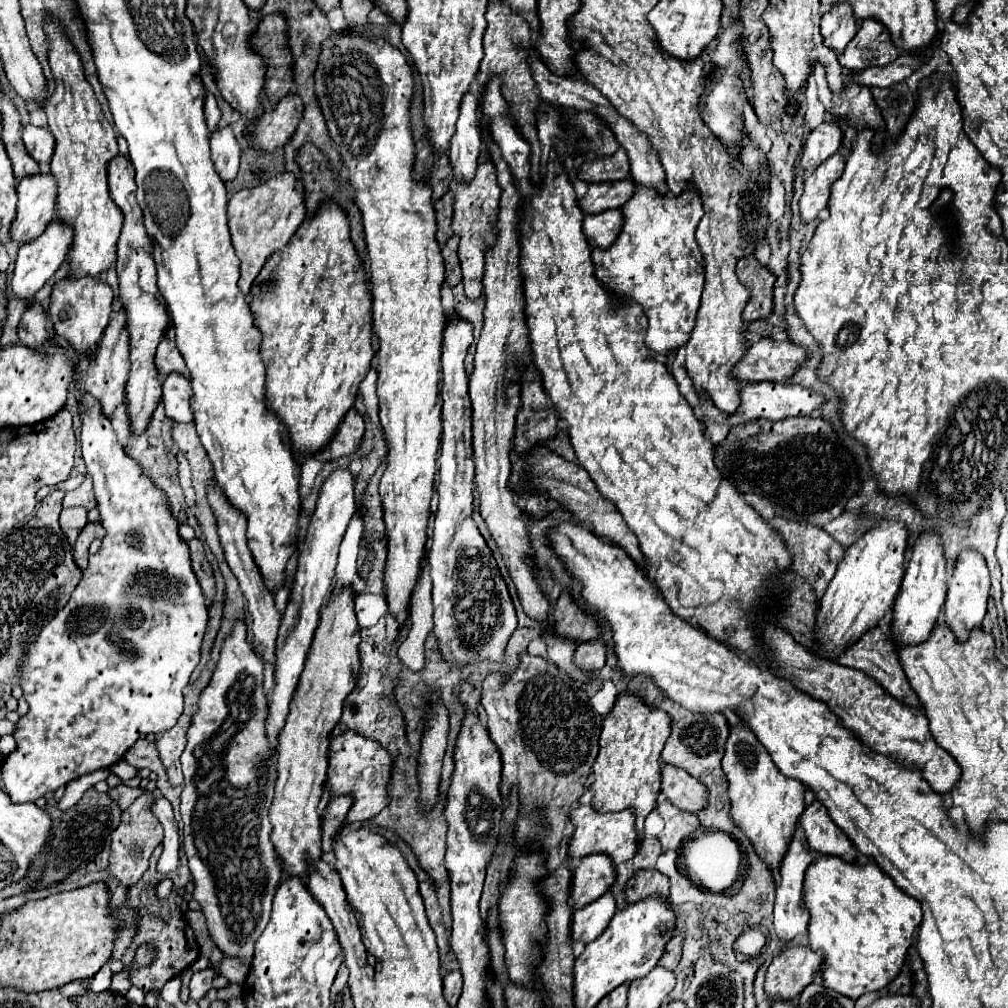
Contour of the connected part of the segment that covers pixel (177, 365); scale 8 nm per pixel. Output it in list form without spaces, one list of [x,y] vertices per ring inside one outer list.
[[[169,327],[169,331],[163,337],[163,341],[159,343],[155,363],[157,363],[157,369],[159,369],[159,373],[163,377],[167,377],[171,373],[179,373],[179,375],[189,379],[189,369],[185,367],[185,361],[181,359],[181,353],[177,351],[177,345],[175,345],[173,327]]]

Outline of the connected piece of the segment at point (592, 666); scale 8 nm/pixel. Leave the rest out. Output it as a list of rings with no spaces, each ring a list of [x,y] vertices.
[[[593,639],[593,641],[583,641],[577,645],[575,651],[575,661],[581,669],[587,671],[599,671],[605,661],[607,661],[607,645],[603,639]]]

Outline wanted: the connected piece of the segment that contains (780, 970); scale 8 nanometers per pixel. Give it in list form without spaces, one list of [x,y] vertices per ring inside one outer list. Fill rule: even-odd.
[[[789,945],[769,965],[765,993],[771,999],[797,999],[821,969],[823,955],[805,945]]]

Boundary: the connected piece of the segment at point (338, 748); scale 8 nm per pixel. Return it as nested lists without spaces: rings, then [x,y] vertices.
[[[351,729],[331,741],[331,759],[325,789],[331,795],[351,793],[355,797],[355,803],[347,815],[347,821],[365,823],[379,811],[383,811],[383,807],[389,803],[387,785],[391,781],[391,769],[393,769],[393,757],[389,755],[389,751],[381,747],[377,741],[371,741]]]

